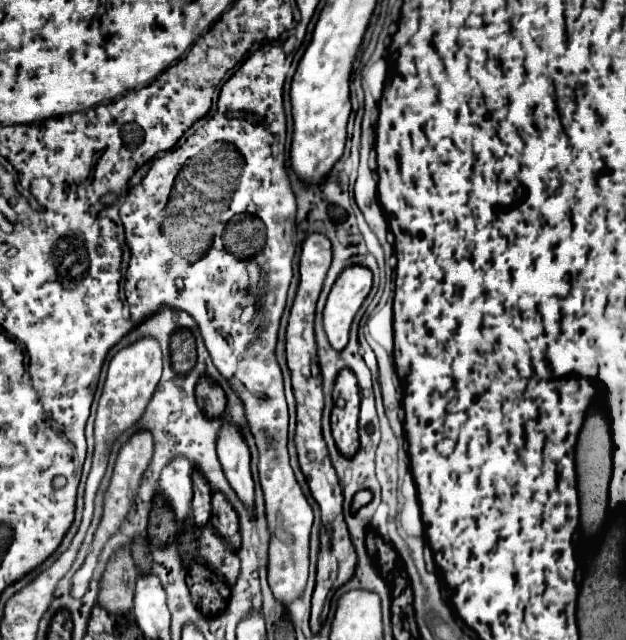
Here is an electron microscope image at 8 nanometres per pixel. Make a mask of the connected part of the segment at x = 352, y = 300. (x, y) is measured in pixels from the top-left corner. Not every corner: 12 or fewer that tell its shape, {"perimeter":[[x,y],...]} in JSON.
{"perimeter":[[346,268],[324,308],[334,350],[348,344],[352,318],[370,288],[372,272]]}

